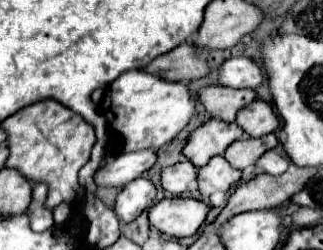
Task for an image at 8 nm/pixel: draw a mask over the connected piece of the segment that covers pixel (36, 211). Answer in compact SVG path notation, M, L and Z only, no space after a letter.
M44 181L36 183L34 187L34 195L32 195L32 203L28 207L30 213L30 227L34 231L46 231L54 225L52 219L52 209L46 207L46 197L48 197L48 185Z

